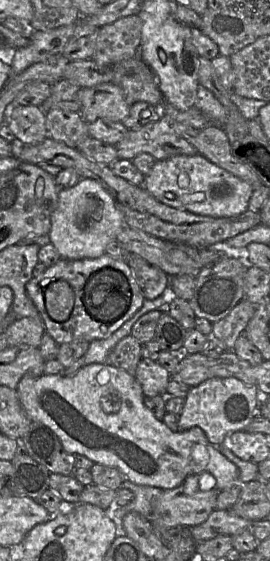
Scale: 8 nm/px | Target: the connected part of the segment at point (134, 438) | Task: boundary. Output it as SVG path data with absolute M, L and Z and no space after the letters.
M110 364L84 365L74 376L64 374L24 376L16 392L19 401L31 421L37 421L50 428L60 439L64 449L74 455L84 455L95 464L117 468L125 479L161 489L182 486L190 476L196 476L195 487L199 492L218 492L236 485L242 485L238 467L226 458L199 427L172 431L145 406L141 385L133 375Z

